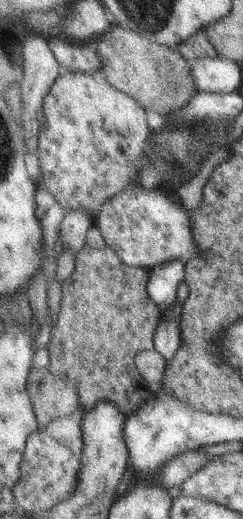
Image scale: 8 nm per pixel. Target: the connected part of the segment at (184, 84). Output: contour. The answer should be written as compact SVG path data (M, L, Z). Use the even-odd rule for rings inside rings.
M114 23L111 29L99 37L94 44L105 63L102 75L122 92L136 96L147 111L154 110L166 116L186 108L192 102L192 98L198 96L198 86L194 85L191 62L183 58L180 51L152 42L151 38L146 38L143 34L138 34L136 30L117 23Z

